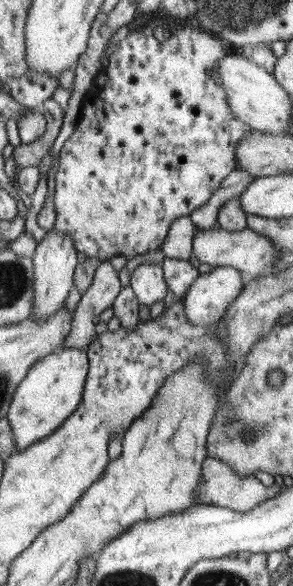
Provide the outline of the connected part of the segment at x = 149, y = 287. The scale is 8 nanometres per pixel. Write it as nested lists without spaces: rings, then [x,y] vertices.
[[[142,263],[131,274],[130,286],[139,305],[152,307],[155,303],[164,302],[168,295],[168,286],[164,279],[162,265]]]

